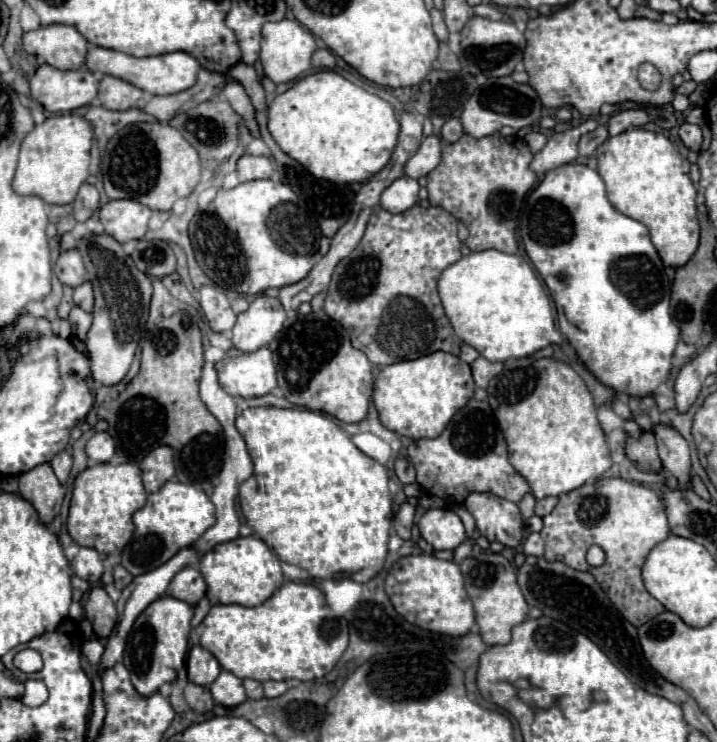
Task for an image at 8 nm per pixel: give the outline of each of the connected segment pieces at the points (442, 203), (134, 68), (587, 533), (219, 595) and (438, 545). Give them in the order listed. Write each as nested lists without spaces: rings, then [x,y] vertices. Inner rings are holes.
[[[467,137],[443,147],[443,161],[427,175],[429,203],[449,211],[459,221],[469,225],[467,247],[471,251],[497,249],[503,253],[517,253],[517,213],[525,195],[537,183],[537,173],[529,167],[533,153],[525,139],[511,137]]]
[[[91,47],[89,55],[87,55],[87,67],[89,71],[101,71],[113,77],[119,77],[143,91],[149,91],[153,95],[169,95],[169,93],[179,93],[189,89],[191,85],[195,85],[197,81],[197,73],[201,69],[199,61],[183,51],[177,53],[165,53],[165,55],[157,55],[157,57],[131,57],[127,53],[119,53],[113,49],[105,49],[105,47]]]
[[[597,479],[585,483],[559,497],[557,507],[543,517],[541,537],[545,541],[547,561],[563,561],[573,569],[591,573],[631,625],[639,627],[665,611],[665,607],[647,593],[641,579],[645,557],[659,541],[669,537],[665,507],[653,489],[625,479]],[[591,545],[599,545],[605,551],[605,563],[601,567],[591,567],[585,561],[585,553]]]
[[[255,535],[237,537],[203,553],[199,571],[207,583],[207,597],[211,605],[237,603],[243,607],[255,607],[267,601],[283,585],[279,557]]]
[[[429,509],[419,519],[419,531],[435,549],[455,549],[465,541],[465,527],[459,515],[449,509]]]

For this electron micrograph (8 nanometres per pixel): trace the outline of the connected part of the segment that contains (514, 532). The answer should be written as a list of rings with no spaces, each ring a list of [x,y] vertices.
[[[471,493],[465,499],[465,507],[475,517],[479,533],[483,537],[487,537],[489,541],[499,541],[505,547],[517,547],[521,543],[521,539],[523,539],[523,519],[521,519],[519,507],[513,501],[495,497],[493,493]]]

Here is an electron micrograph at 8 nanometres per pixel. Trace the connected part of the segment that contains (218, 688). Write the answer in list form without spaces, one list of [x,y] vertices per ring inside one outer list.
[[[229,671],[219,673],[219,677],[211,685],[211,695],[213,695],[215,703],[221,703],[225,707],[237,707],[239,703],[243,703],[247,699],[243,681]]]

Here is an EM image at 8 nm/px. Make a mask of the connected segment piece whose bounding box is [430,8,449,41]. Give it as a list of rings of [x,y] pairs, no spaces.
[[[433,8],[430,11],[430,14],[434,15],[433,30],[436,37],[439,39],[439,41],[447,41],[449,37],[449,32],[447,30],[444,21],[442,20],[441,17],[441,15],[443,15],[442,12],[437,10],[436,8]]]

